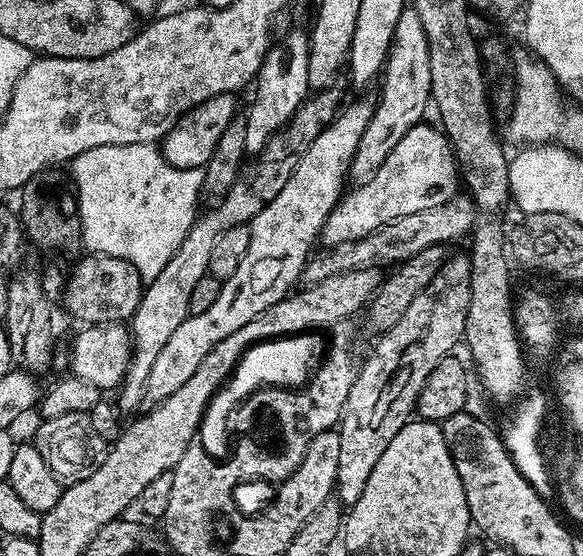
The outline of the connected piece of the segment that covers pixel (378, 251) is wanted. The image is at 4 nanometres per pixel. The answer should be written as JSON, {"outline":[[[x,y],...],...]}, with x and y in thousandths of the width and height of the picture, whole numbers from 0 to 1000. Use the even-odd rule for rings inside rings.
{"outline":[[[786,349],[777,360],[758,371],[744,371],[744,378],[717,378],[717,385],[696,385],[696,392],[683,392],[669,399],[614,435],[563,446],[551,460],[537,459],[521,477],[520,509],[528,514],[544,511],[568,496],[616,482],[643,482],[660,478],[659,475],[684,478],[710,457],[717,457],[717,450],[731,450],[731,442],[751,442],[753,439],[768,442],[774,441],[774,432],[789,432],[796,423],[798,430],[815,412],[818,397],[816,362],[808,351]]]}

